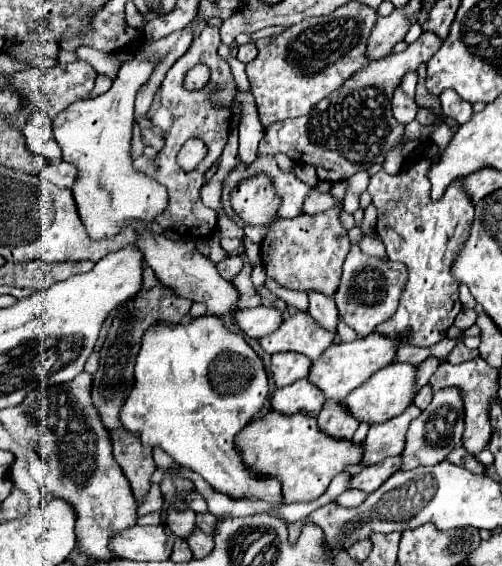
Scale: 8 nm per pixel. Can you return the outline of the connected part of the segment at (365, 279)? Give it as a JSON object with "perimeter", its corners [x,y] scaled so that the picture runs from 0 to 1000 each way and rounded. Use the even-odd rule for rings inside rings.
{"perimeter":[[[701,435],[689,463],[685,463],[685,484],[673,516],[665,519],[669,541],[685,569],[709,583],[713,594],[733,594],[745,587],[753,572],[773,565],[789,544],[793,527],[805,516],[805,505],[813,498],[809,470],[781,459],[753,459],[737,456],[717,445],[713,435]]]}

